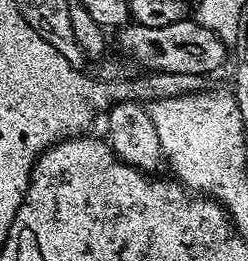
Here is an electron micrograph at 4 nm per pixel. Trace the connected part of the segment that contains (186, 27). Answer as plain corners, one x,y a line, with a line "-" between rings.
186,19
167,23
167,27
143,27
136,23
126,23
120,26
117,37
117,45
134,61
137,65
142,65
141,69
149,73
173,73
182,75
213,75
213,72
225,61
226,42
220,41
207,27
203,27
196,19

